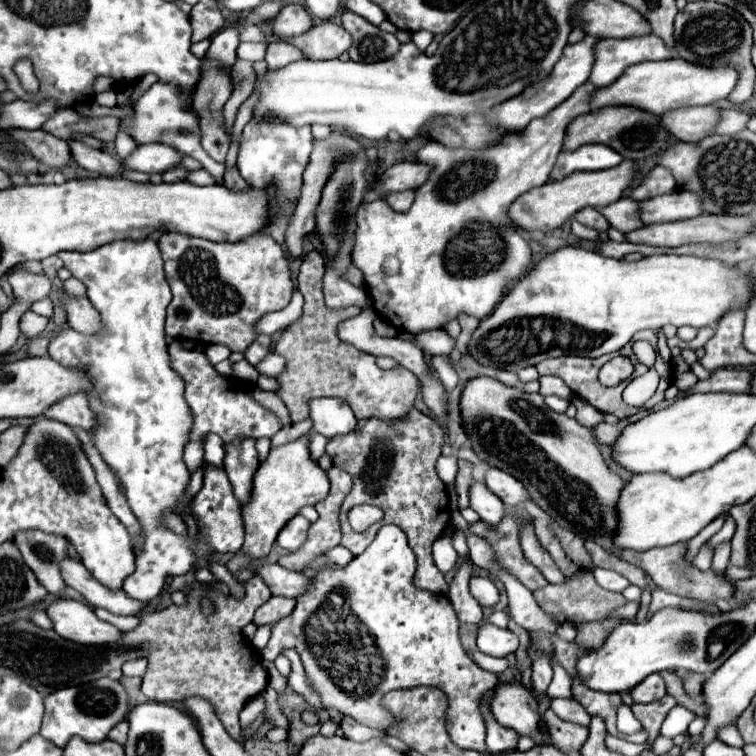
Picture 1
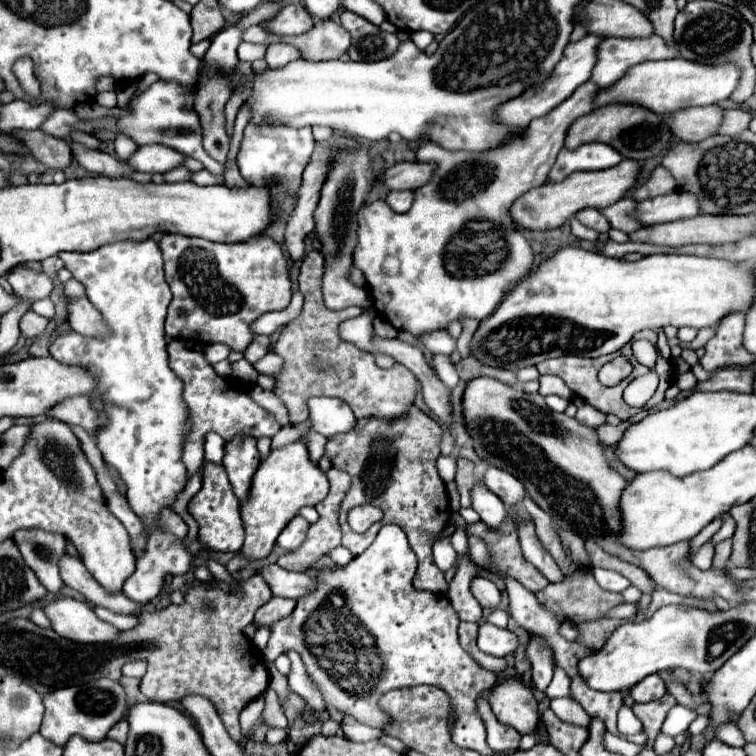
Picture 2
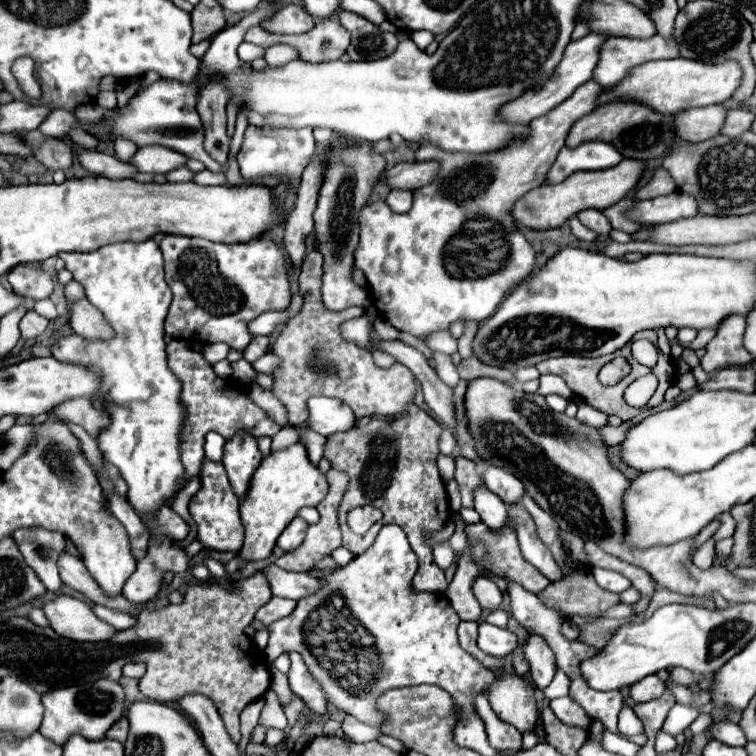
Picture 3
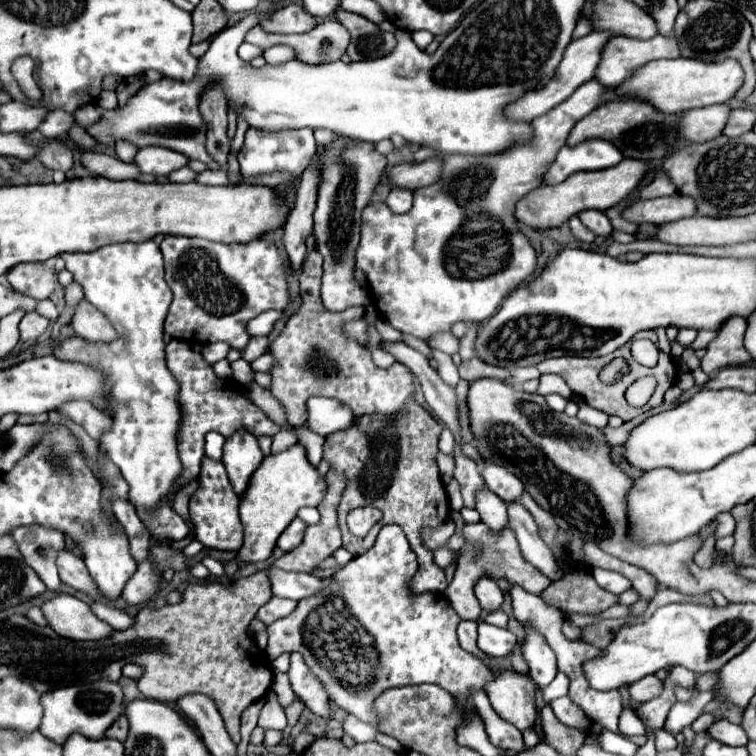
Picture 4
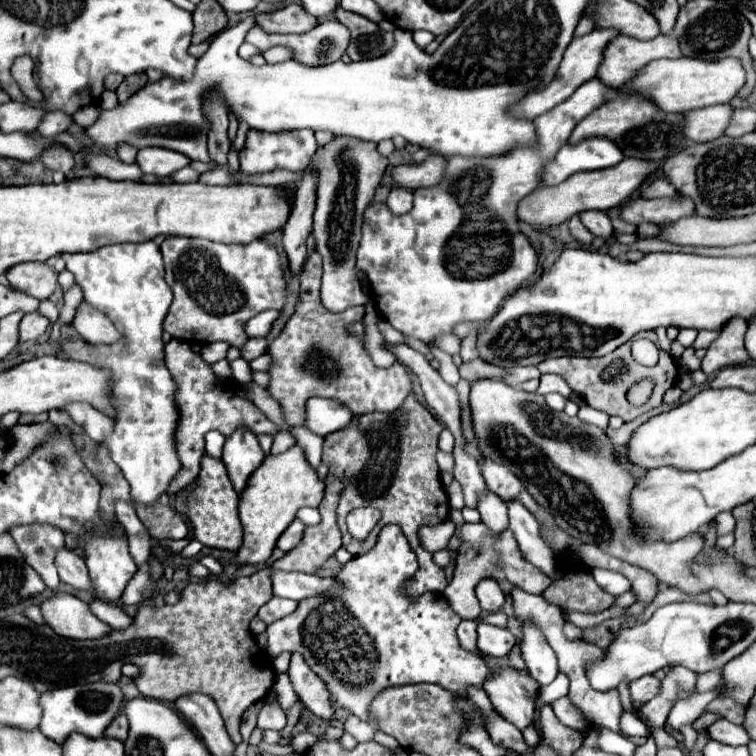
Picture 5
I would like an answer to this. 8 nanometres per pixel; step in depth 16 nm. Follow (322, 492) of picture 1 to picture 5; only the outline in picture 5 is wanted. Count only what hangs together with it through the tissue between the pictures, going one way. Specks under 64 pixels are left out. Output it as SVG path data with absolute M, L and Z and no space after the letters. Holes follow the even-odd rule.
M292 446L278 456L266 456L260 468L250 476L246 490L240 496L238 510L244 526L244 544L240 546L232 562L240 564L266 562L276 546L278 536L296 518L296 512L302 506L316 508L322 498L324 498L324 480L308 464L304 450L300 446Z

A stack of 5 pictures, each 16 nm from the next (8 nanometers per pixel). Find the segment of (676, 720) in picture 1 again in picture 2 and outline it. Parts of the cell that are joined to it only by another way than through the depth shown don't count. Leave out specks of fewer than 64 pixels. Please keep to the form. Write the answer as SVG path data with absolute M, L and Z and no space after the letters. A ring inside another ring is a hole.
M676 704L676 706L668 712L668 716L666 716L664 724L662 724L662 734L672 736L672 738L678 736L678 734L684 734L694 718L696 718L696 712L694 712L694 710Z

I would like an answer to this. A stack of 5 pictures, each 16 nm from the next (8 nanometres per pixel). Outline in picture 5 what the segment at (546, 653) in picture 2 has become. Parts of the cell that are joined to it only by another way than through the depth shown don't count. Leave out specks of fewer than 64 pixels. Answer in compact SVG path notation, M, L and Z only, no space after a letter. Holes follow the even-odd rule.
M528 622L524 624L524 640L520 648L522 648L522 658L526 660L530 676L540 686L550 684L550 680L554 680L558 674L556 654L552 652L546 638L540 634L540 630L534 624L528 624Z

